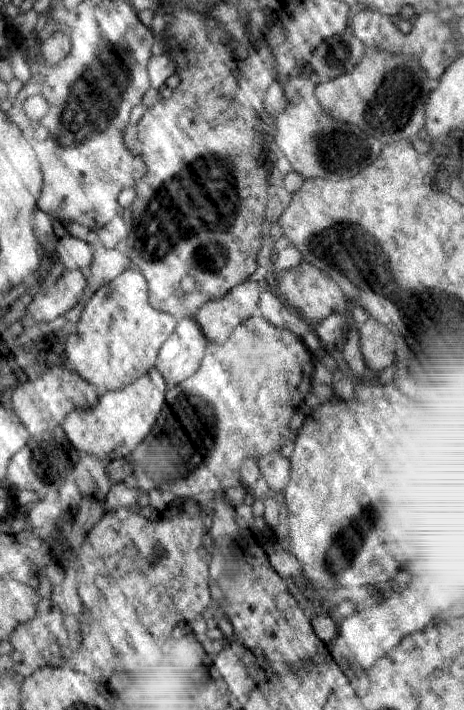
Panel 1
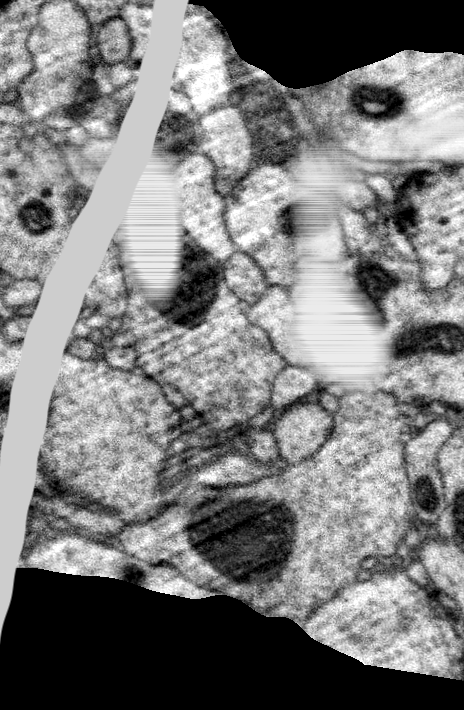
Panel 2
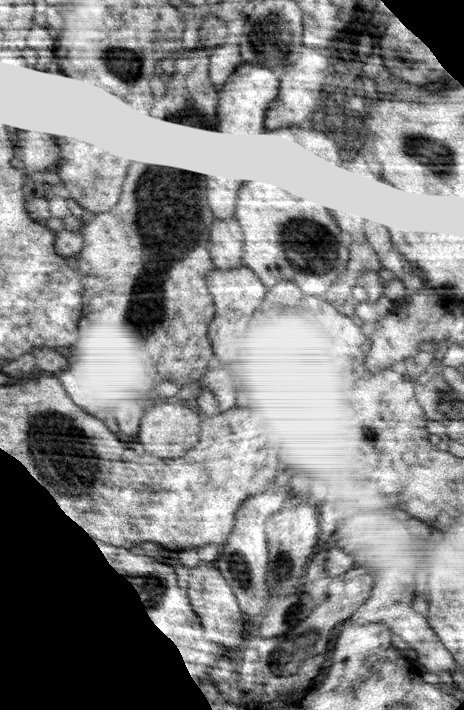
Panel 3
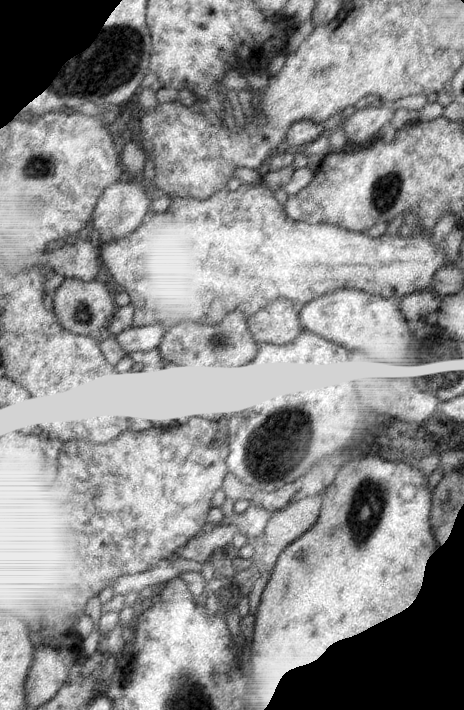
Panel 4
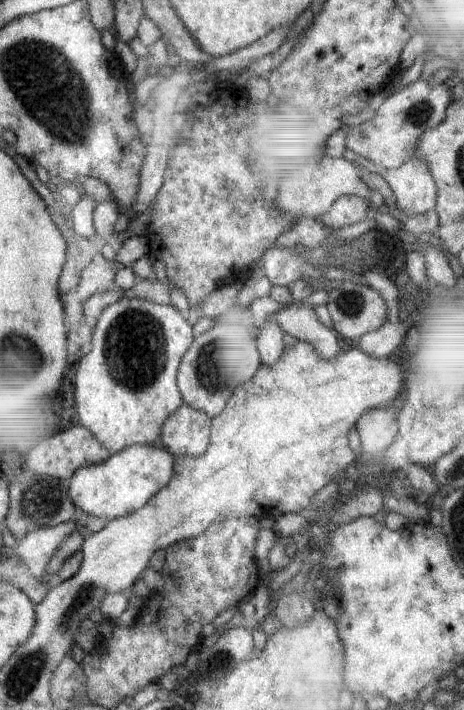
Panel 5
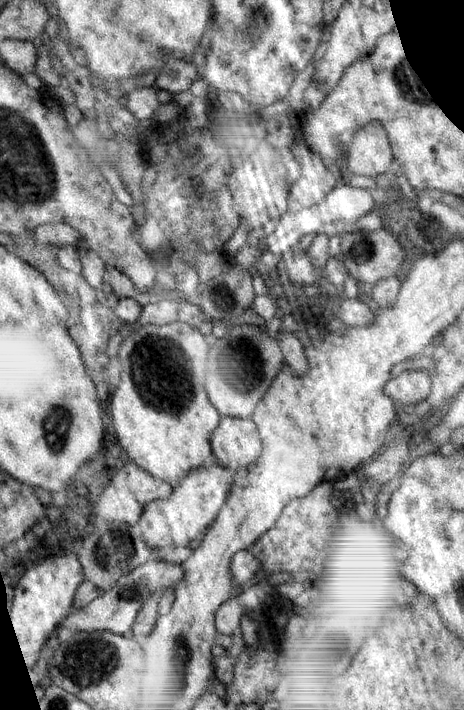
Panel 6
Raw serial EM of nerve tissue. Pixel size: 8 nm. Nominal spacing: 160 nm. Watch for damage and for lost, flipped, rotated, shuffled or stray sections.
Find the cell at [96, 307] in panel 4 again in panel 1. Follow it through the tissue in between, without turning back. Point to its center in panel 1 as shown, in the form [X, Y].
[308, 289]

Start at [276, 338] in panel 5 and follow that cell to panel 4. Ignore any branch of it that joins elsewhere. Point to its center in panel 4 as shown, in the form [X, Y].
[140, 338]

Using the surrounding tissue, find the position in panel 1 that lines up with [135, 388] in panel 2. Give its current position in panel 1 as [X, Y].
[308, 470]

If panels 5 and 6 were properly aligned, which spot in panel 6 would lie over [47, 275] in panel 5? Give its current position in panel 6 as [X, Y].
[46, 323]

